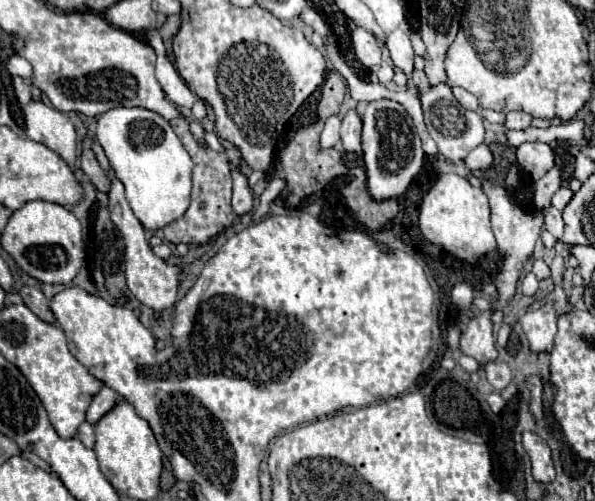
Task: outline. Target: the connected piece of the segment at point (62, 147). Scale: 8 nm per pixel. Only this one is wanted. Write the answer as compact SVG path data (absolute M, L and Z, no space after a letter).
M31 102L25 108L25 134L55 150L71 168L75 168L75 130L71 120L43 102Z

